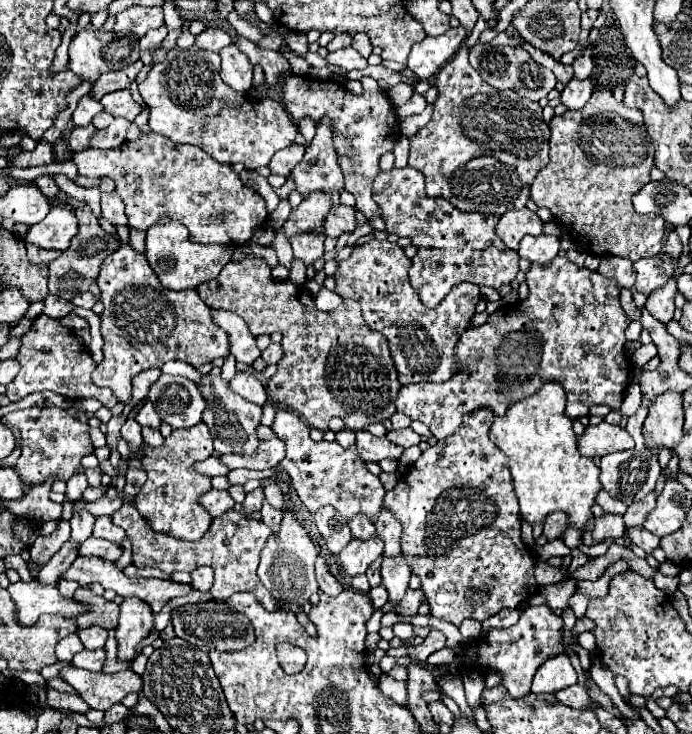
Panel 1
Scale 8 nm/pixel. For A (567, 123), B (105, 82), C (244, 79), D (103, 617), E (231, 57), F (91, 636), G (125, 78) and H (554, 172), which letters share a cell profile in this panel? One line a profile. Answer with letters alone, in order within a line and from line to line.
A H
B G
C E
D
F

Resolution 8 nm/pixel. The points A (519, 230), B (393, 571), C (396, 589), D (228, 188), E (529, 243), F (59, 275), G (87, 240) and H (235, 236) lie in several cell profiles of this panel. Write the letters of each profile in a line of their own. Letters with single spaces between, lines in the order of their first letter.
A
B C
D H
E
F G

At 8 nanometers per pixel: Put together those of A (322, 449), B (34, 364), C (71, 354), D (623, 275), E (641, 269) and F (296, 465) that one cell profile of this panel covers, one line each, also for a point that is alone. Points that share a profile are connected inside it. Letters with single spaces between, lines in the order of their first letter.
A F
B C
D
E

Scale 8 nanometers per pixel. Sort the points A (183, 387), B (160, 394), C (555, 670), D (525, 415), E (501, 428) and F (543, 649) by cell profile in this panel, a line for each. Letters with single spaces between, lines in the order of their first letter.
A B
C
D E
F

